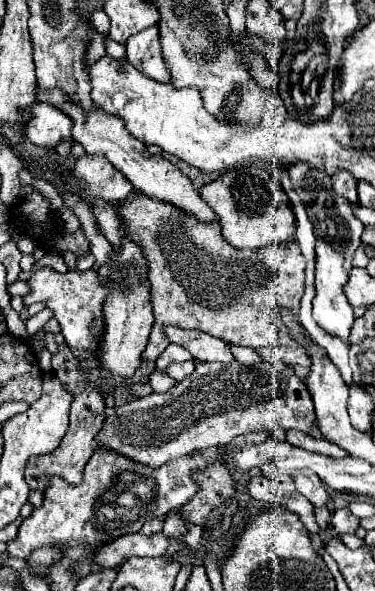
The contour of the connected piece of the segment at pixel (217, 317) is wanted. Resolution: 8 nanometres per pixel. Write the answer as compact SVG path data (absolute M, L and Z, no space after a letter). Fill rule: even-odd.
M143 195L123 205L123 221L129 237L141 243L149 265L155 325L141 361L161 357L169 343L163 333L165 325L199 329L245 347L297 347L275 315L277 307L299 309L305 259L297 241L257 251L239 251L227 241L221 247L219 223L201 223L169 203Z

